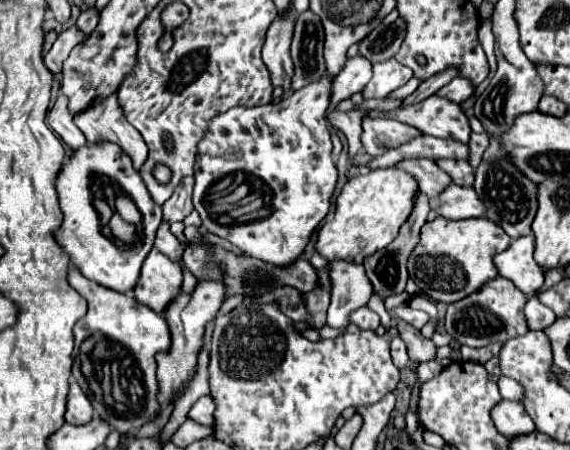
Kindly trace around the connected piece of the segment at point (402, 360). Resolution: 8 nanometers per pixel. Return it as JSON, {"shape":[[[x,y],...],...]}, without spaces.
{"shape":[[[396,337],[392,341],[392,361],[394,361],[394,365],[398,369],[404,369],[408,365],[408,361],[410,361],[408,353],[406,353],[406,345],[404,345],[404,341],[400,337]]]}

